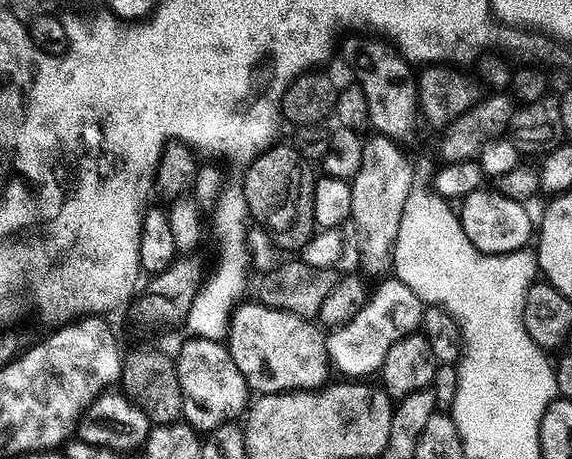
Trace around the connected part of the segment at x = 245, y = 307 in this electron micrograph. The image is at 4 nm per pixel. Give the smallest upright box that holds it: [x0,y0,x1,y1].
[229,300,328,395]

